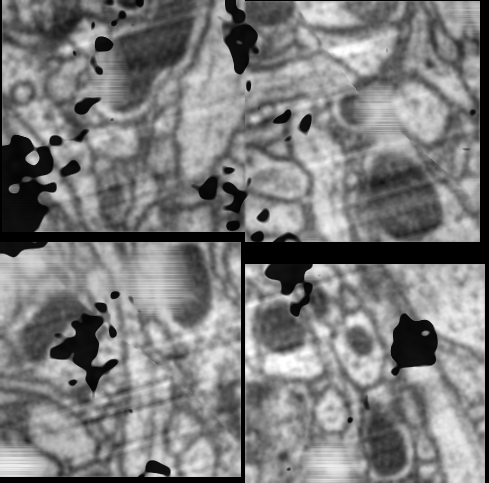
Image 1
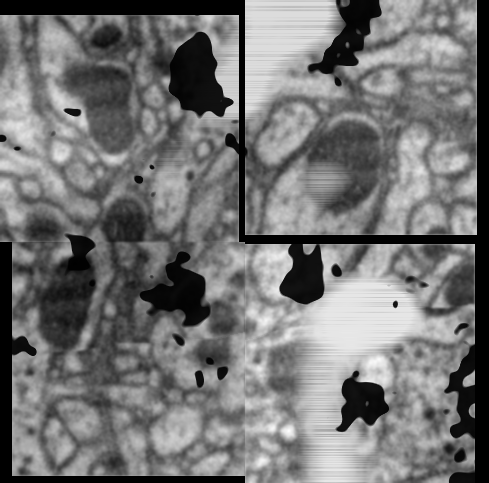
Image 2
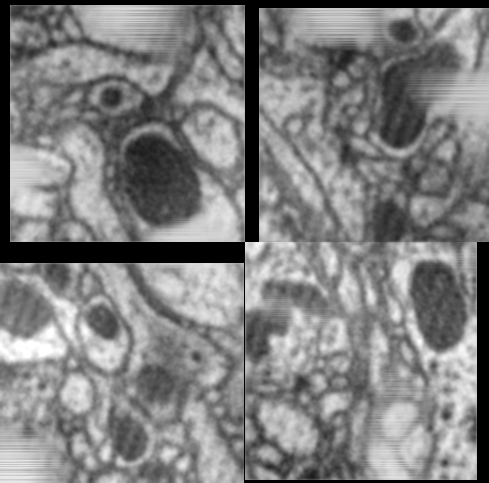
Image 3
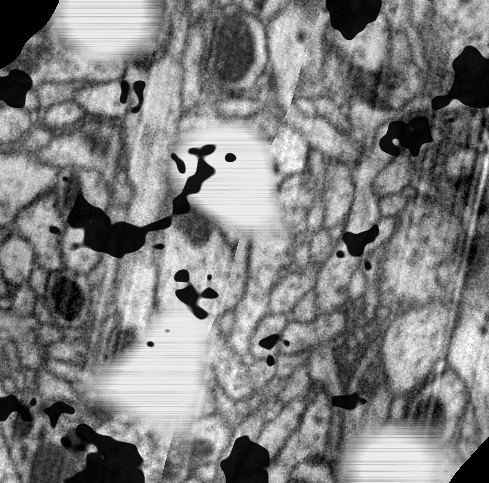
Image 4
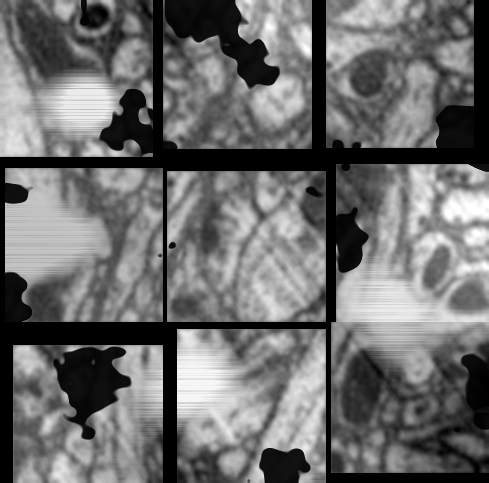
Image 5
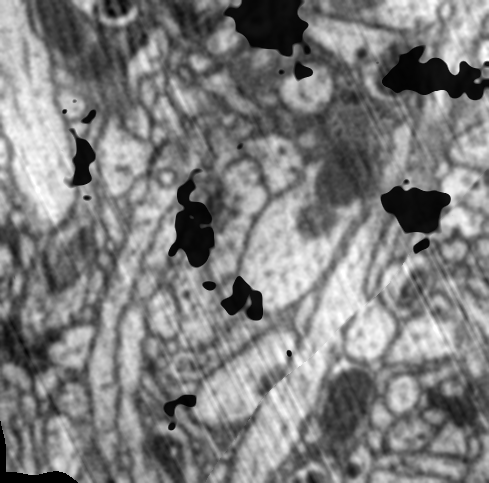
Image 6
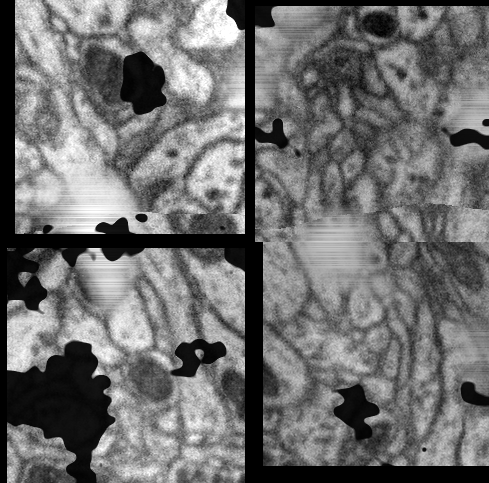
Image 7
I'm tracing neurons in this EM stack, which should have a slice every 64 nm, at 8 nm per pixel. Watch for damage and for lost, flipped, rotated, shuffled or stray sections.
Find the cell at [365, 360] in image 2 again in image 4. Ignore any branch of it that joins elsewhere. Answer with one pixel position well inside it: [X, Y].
[15, 257]

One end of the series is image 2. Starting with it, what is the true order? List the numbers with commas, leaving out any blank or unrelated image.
2, 3, 1, 5, 6, 7, 4

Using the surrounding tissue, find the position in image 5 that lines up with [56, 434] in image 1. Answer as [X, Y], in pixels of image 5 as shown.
[212, 430]

